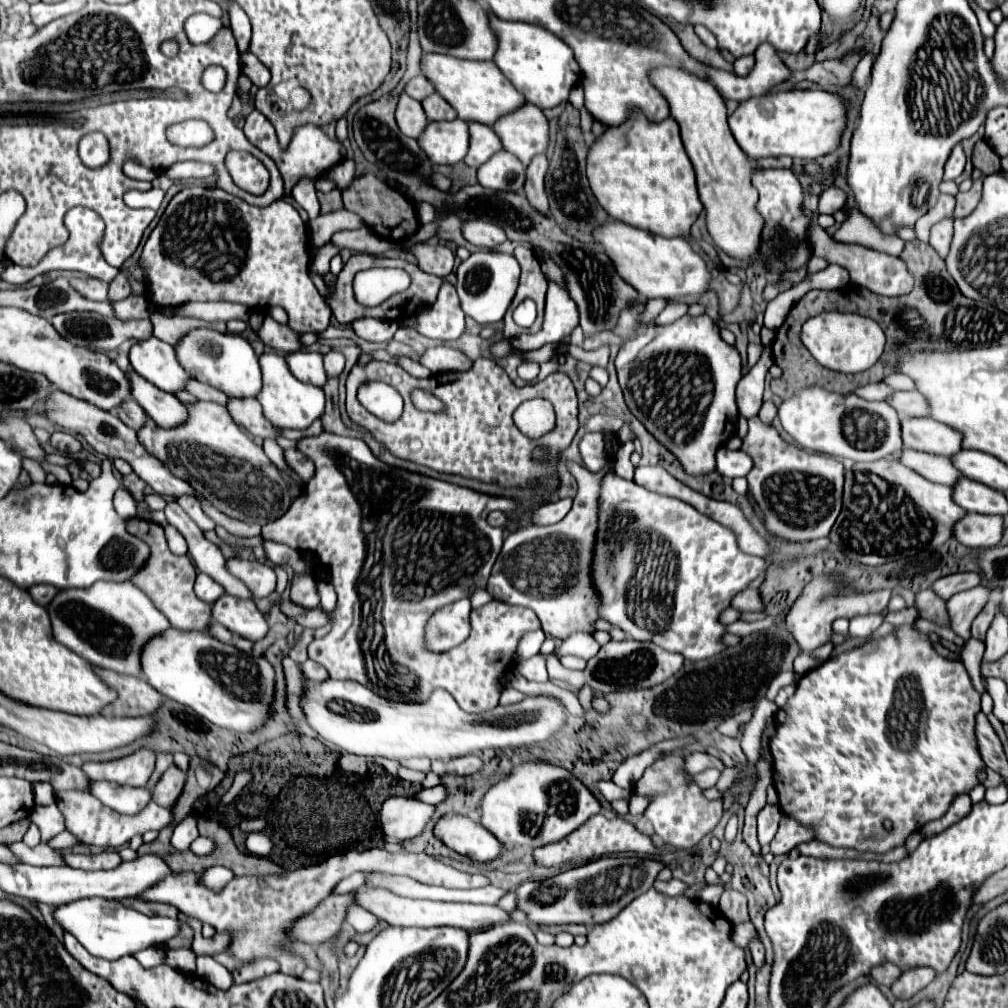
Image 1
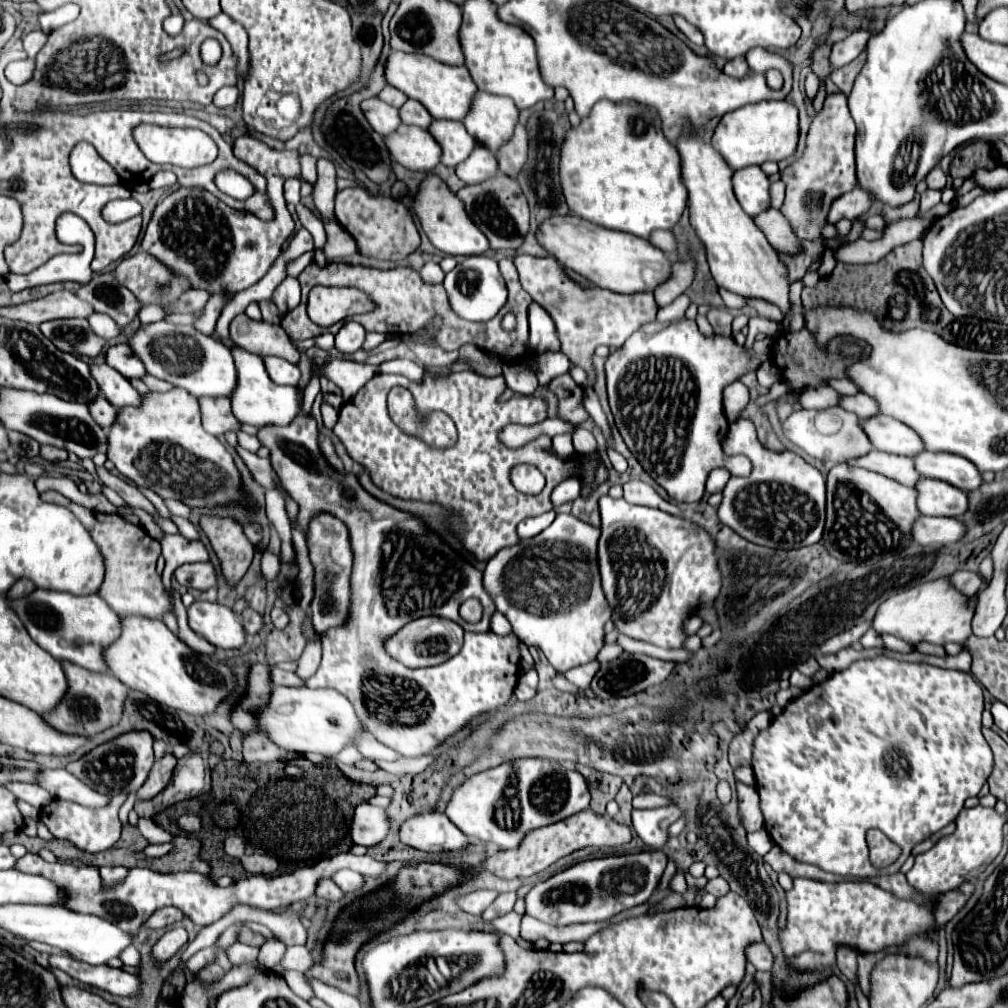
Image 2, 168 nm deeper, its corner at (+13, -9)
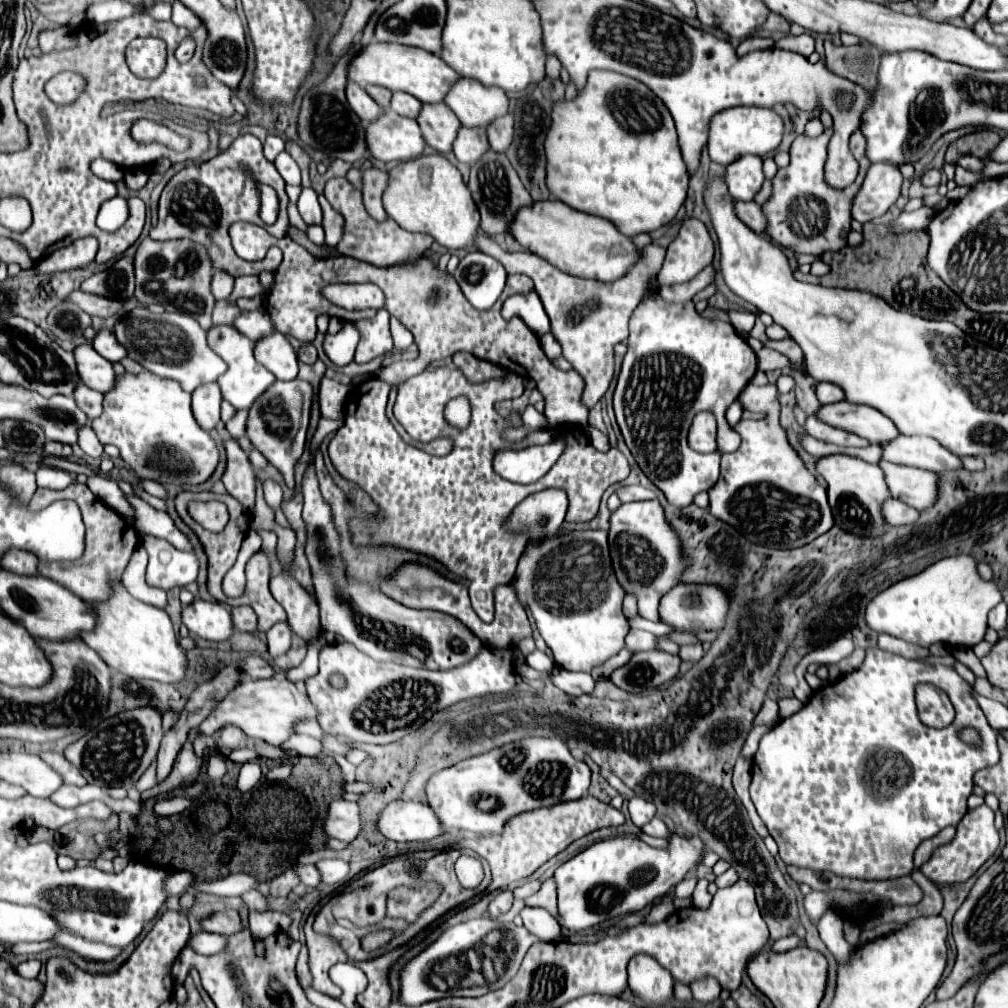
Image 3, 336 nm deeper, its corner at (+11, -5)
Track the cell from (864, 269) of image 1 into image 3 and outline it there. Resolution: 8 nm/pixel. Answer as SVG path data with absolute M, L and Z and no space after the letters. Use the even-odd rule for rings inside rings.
M733 200L737 218L743 220L743 224L747 224L753 232L763 234L765 228L765 216L761 212L761 206L755 202L741 202L741 200Z

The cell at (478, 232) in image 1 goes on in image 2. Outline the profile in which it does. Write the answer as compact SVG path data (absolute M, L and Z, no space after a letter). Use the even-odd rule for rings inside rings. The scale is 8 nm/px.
M429 176L423 180L413 208L421 222L421 228L425 230L425 234L437 250L451 256L477 256L489 250L487 238L483 236L483 232L479 232L479 228L475 228L475 224L469 220L463 208L463 202L457 200L457 196L447 188L447 184L441 178Z

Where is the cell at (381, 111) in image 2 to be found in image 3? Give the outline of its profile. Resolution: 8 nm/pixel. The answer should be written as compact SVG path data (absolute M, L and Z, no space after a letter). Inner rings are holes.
M347 84L345 94L349 106L361 120L375 120L375 116L381 116L381 106L373 102L373 98L359 84Z

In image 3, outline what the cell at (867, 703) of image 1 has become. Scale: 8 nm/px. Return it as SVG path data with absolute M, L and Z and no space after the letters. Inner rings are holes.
M869 648L865 662L861 664L861 668L857 668L855 672L843 676L839 682L825 686L817 698L809 698L809 702L793 716L781 720L779 724L775 724L773 730L769 730L761 742L759 742L759 750L753 756L753 780L751 780L751 800L757 808L757 814L761 816L761 820L765 822L769 834L775 838L775 842L779 844L779 856L787 866L799 866L799 868L809 868L815 872L833 872L837 876L845 876L845 878L861 878L861 880L885 880L885 878L899 878L905 874L911 874L913 870L913 852L919 846L919 842L937 836L943 828L947 826L957 826L959 820L967 814L967 798L971 796L973 790L973 774L985 766L993 766L999 760L999 750L997 750L997 732L989 726L983 710L979 708L979 704L975 702L975 698L971 696L971 686L953 670L941 664L925 664L925 662L917 662L917 660L907 660L895 654L889 654L881 648ZM921 682L933 682L935 686L939 686L941 690L945 690L955 706L955 720L951 726L947 728L929 728L925 726L919 716L917 716L917 708L915 708L915 686ZM963 728L973 728L977 730L981 744L973 746L961 740L959 732Z

